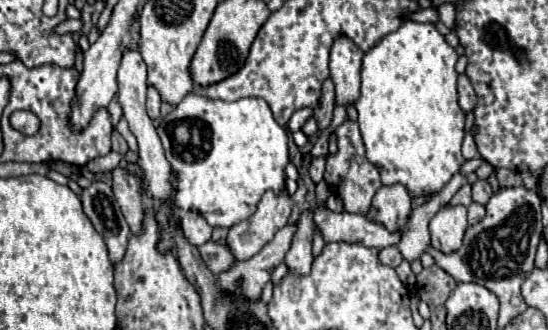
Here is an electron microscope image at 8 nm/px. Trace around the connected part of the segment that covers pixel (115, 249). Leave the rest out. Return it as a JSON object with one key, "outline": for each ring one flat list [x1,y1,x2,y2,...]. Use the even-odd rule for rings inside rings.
{"outline":[[93,182,89,188,83,190,81,202,95,230,103,234,111,262,119,262,127,250,131,232,127,228,127,220,123,220,123,214,119,212,119,204,115,204,111,186]]}

